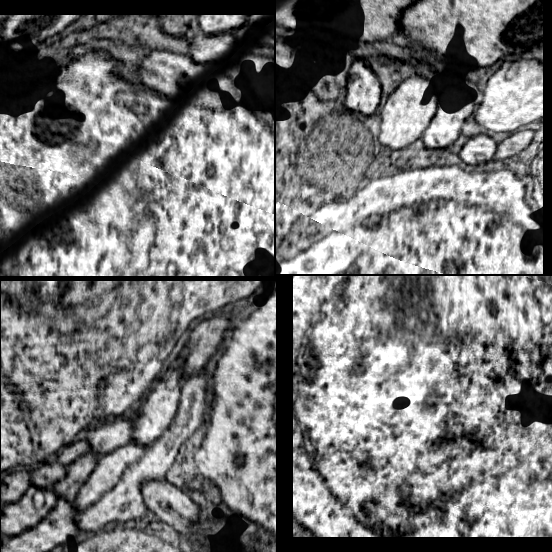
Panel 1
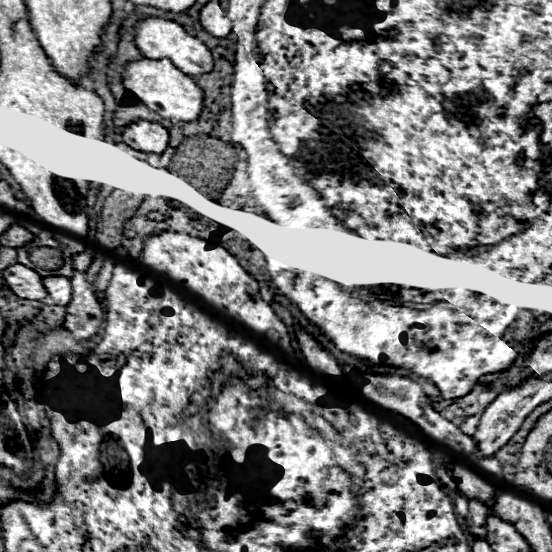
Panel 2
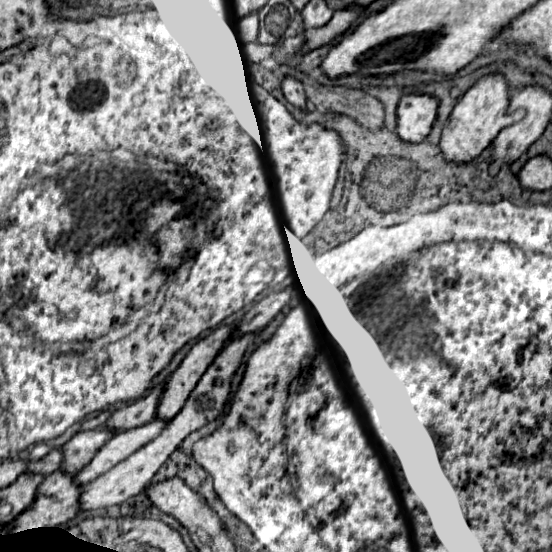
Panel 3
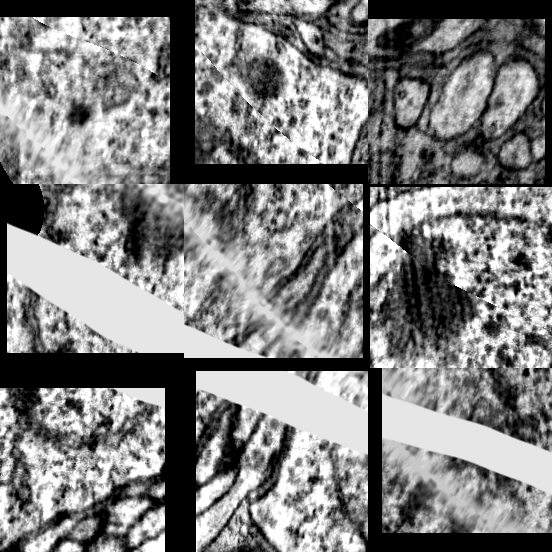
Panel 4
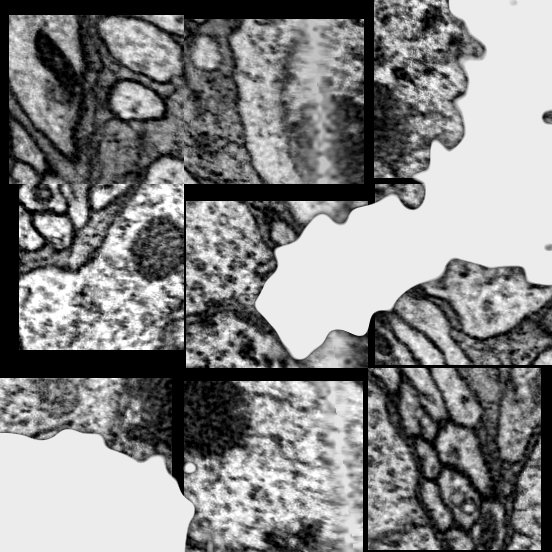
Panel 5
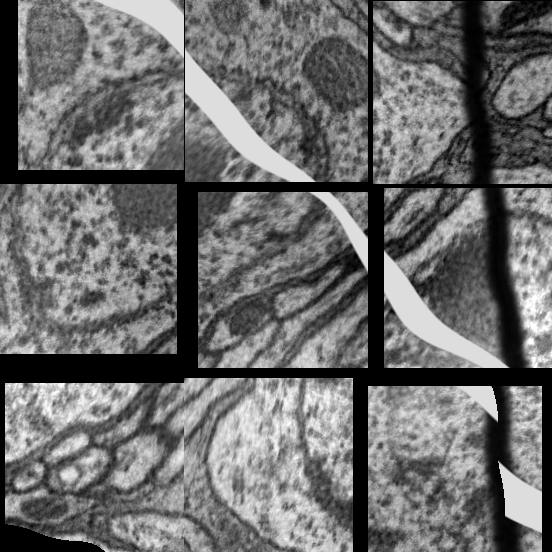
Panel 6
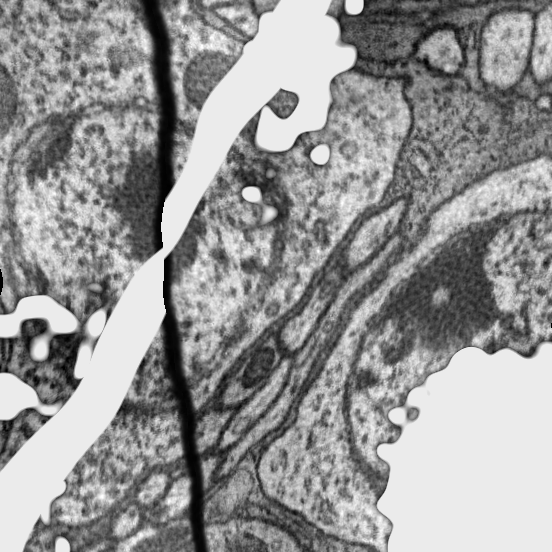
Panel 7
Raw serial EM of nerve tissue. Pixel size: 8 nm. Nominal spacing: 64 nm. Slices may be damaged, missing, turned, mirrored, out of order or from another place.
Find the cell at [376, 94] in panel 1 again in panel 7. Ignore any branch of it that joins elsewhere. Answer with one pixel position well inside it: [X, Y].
[440, 49]

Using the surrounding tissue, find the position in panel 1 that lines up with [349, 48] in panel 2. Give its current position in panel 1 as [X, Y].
[499, 329]

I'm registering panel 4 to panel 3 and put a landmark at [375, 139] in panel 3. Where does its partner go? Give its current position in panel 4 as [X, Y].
[370, 133]

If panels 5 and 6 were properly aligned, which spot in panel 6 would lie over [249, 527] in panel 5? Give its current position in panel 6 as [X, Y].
[49, 236]

